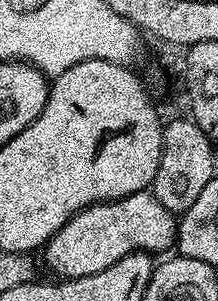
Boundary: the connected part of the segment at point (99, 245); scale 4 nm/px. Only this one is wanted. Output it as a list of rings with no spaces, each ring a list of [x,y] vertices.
[[[153,192],[127,195],[121,201],[104,201],[76,213],[50,241],[46,242],[43,254],[45,253],[45,261],[49,264],[50,271],[58,273],[58,278],[72,279],[95,275],[129,253],[158,255],[157,253],[163,252],[164,249],[172,250],[177,240],[177,223],[178,218],[155,199]]]

